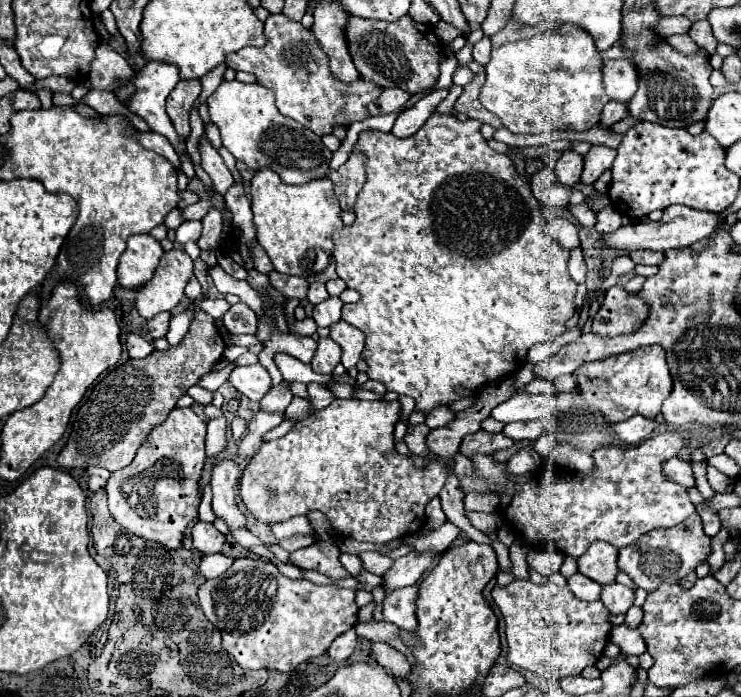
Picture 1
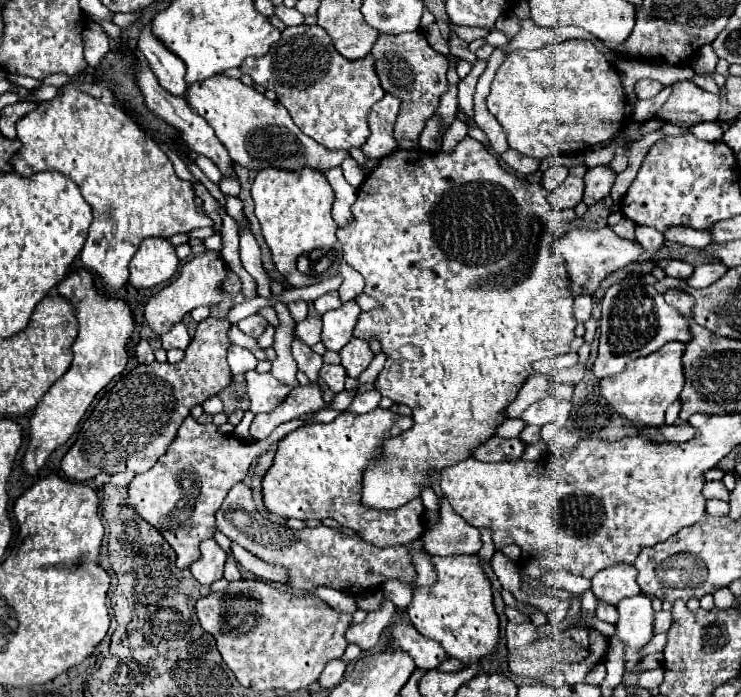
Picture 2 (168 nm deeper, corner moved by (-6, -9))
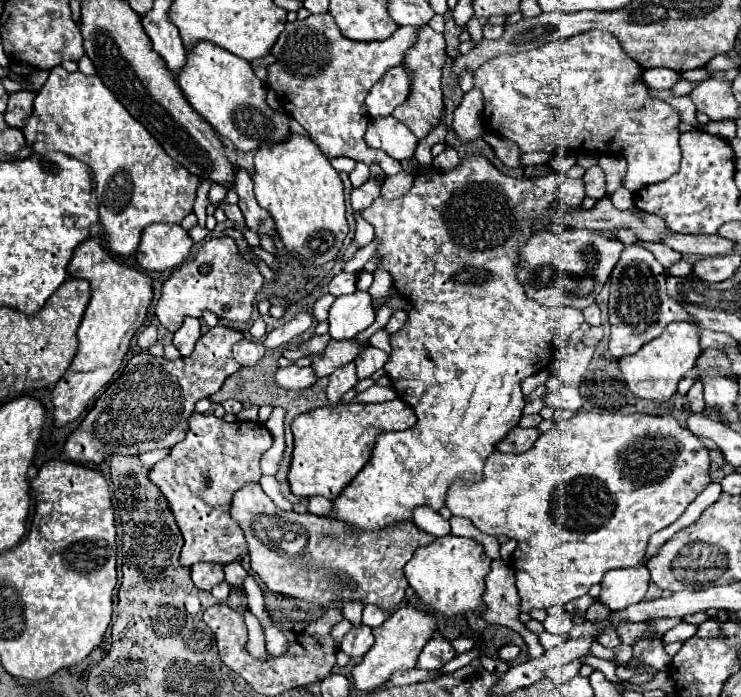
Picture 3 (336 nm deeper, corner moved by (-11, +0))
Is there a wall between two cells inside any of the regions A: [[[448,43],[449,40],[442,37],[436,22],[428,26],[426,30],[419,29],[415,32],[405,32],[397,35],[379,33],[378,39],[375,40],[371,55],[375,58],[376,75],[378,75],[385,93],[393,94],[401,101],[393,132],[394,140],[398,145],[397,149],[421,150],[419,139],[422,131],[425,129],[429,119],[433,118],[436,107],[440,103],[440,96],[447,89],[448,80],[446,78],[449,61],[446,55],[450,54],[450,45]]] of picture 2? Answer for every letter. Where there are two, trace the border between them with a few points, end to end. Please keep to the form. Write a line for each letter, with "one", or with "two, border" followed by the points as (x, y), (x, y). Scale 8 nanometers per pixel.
A: two, border (424, 30), (428, 43), (445, 56)

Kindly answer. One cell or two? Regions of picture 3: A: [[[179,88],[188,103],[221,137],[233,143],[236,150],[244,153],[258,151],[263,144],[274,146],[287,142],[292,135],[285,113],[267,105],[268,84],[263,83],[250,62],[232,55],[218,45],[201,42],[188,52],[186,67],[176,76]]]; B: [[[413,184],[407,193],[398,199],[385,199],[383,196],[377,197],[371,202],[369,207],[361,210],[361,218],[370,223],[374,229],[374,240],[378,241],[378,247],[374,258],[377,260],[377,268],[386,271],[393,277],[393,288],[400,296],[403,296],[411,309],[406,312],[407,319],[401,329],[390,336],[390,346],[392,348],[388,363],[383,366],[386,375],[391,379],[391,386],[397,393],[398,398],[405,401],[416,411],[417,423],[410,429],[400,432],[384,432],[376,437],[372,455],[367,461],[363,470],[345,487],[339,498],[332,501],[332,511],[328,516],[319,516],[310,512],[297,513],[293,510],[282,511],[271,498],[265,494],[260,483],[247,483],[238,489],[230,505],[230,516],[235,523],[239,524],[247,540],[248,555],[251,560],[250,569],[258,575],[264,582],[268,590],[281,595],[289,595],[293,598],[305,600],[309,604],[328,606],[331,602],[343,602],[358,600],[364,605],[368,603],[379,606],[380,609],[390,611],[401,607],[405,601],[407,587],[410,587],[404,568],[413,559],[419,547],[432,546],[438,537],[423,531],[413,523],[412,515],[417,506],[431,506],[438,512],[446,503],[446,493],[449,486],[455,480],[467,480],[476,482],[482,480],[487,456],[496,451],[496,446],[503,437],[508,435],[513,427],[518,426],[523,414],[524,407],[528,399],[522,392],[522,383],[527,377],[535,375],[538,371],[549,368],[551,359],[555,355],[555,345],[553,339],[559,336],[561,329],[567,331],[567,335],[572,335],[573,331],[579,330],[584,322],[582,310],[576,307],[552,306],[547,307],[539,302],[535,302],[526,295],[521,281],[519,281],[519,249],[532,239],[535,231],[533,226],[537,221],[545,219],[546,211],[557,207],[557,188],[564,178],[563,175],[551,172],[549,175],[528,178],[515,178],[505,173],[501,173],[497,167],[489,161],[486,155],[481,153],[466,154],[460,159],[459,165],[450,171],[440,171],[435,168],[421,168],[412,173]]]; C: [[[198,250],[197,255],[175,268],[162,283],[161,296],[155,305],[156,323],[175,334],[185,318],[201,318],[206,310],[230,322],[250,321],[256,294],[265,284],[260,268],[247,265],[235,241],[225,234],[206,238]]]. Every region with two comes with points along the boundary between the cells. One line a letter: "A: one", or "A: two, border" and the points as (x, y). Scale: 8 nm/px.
A: one
B: two, border (327, 516), (343, 520), (359, 530), (378, 529), (392, 522), (411, 520)
C: one

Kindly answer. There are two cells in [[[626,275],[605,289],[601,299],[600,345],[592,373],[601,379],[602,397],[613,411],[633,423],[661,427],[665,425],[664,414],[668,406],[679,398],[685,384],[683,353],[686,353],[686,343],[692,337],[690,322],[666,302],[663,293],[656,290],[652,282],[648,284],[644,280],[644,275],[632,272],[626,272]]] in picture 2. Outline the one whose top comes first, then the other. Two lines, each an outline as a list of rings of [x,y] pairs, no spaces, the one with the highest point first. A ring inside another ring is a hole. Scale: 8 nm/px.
[[[626,272],[626,275],[605,289],[601,299],[600,345],[592,368],[592,373],[600,379],[619,374],[630,361],[649,356],[666,343],[687,343],[692,337],[688,319],[666,302],[663,293],[656,290],[652,282],[648,284],[641,274]]]
[[[674,341],[664,344],[649,356],[635,358],[619,374],[604,377],[600,382],[601,394],[606,403],[623,418],[633,423],[661,427],[668,406],[679,398],[685,384],[683,353],[686,343]]]

